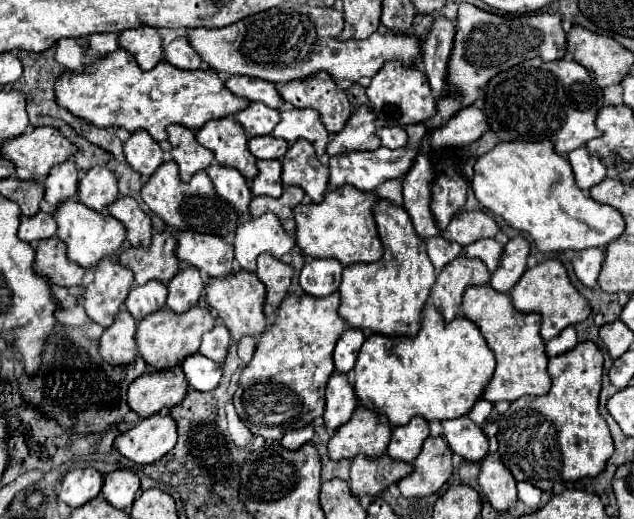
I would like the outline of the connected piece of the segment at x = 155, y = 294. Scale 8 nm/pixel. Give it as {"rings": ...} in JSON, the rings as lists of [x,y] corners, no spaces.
{"rings":[[[147,282],[143,286],[133,286],[127,300],[125,300],[125,308],[131,312],[131,316],[139,322],[143,320],[147,314],[161,310],[165,306],[165,298],[167,298],[167,288],[163,282]]]}

